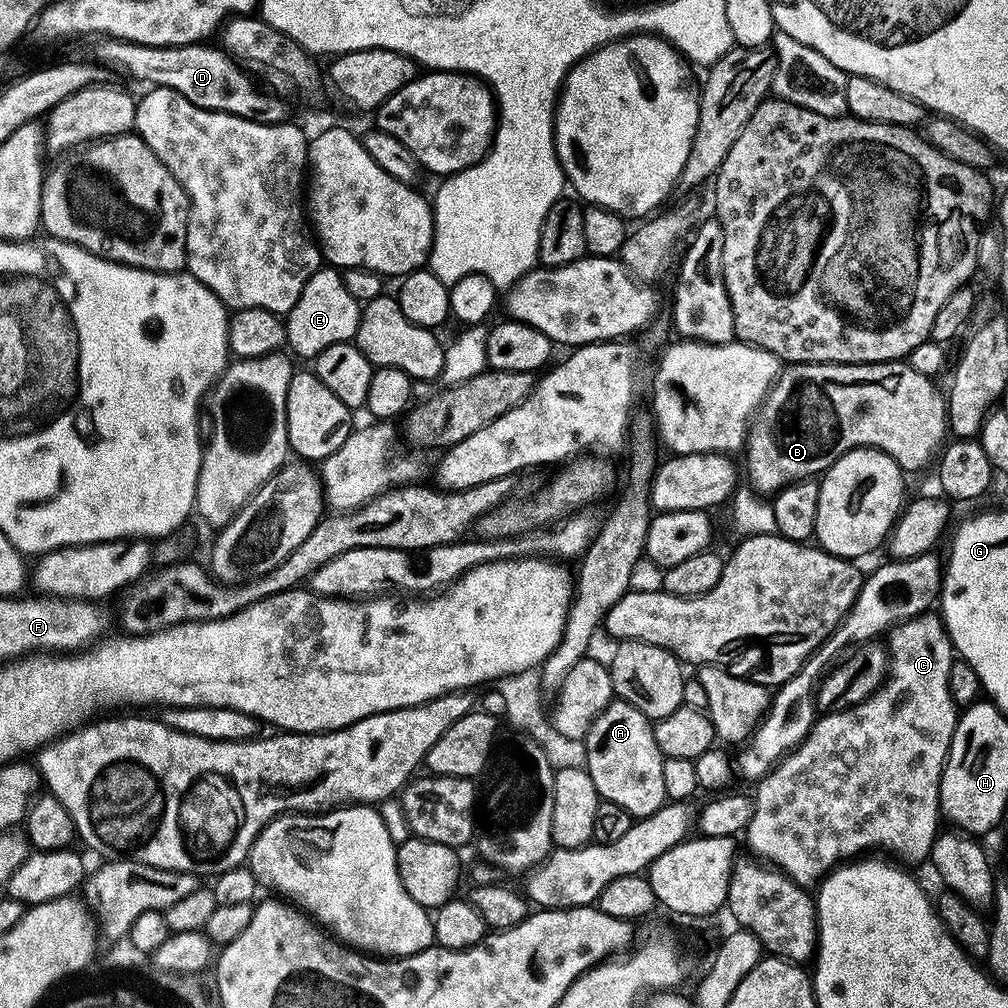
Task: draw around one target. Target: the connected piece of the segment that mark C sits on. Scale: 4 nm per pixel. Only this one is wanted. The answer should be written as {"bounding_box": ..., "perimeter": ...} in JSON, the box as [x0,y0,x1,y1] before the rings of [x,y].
{"bounding_box":[746,614,958,889],"perimeter":[[[936,614],[919,616],[915,620],[907,621],[905,624],[892,628],[886,640],[888,641],[886,651],[890,657],[888,679],[884,681],[880,689],[866,703],[859,704],[856,708],[851,708],[845,712],[830,712],[821,715],[817,719],[812,733],[806,737],[804,744],[784,757],[772,772],[760,781],[755,789],[757,790],[756,796],[754,795],[756,813],[746,833],[748,844],[752,847],[751,855],[759,858],[765,865],[783,872],[802,888],[815,889],[845,862],[852,862],[865,854],[875,853],[872,852],[875,848],[889,852],[889,854],[884,854],[903,862],[905,865],[927,865],[929,863],[932,847],[936,844],[937,836],[941,835],[942,832],[942,827],[940,828],[940,824],[942,825],[940,783],[950,754],[950,746],[954,742],[954,730],[958,719],[958,709],[950,694],[950,670],[954,663],[952,640],[948,636],[948,627],[944,624],[943,619],[939,615],[934,615]]]}

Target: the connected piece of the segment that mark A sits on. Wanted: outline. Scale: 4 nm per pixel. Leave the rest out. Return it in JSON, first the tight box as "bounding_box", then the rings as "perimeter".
{"bounding_box":[586,700,669,821],"perimeter":[[[613,700],[611,706],[594,722],[586,743],[586,771],[603,803],[622,806],[622,810],[637,821],[658,814],[669,803],[664,775],[666,757],[658,746],[653,721],[648,720],[642,710],[630,706],[625,700]]]}

